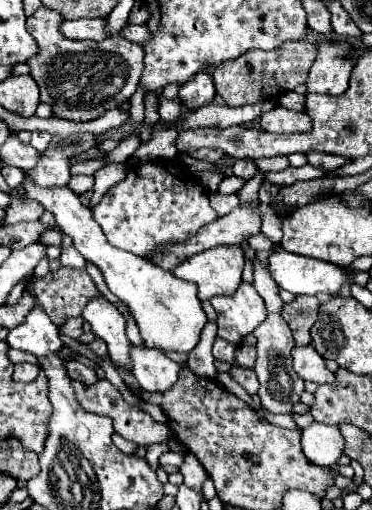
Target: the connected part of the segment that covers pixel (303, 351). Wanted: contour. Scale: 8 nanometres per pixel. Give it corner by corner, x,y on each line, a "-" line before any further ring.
309,345
309,347
295,347
293,349
293,369
297,371
297,375
303,381
313,381
317,385
327,383
331,387
337,387
335,373
331,373
325,367
325,361
313,349
313,345

